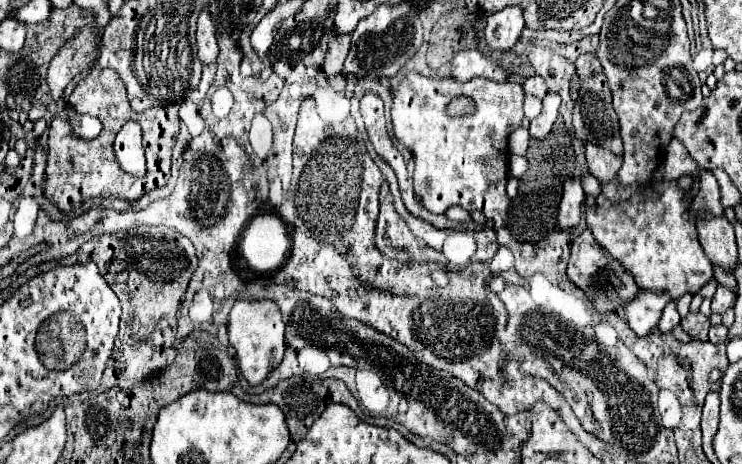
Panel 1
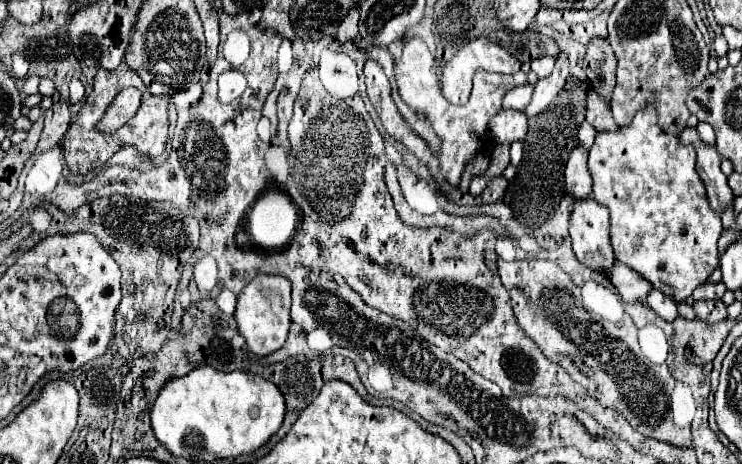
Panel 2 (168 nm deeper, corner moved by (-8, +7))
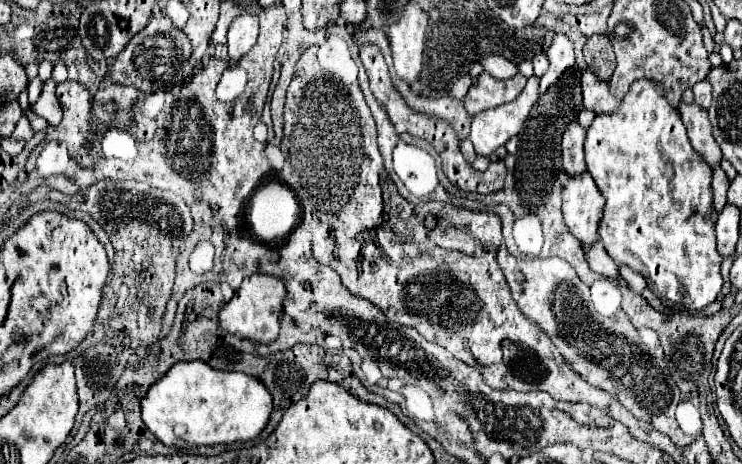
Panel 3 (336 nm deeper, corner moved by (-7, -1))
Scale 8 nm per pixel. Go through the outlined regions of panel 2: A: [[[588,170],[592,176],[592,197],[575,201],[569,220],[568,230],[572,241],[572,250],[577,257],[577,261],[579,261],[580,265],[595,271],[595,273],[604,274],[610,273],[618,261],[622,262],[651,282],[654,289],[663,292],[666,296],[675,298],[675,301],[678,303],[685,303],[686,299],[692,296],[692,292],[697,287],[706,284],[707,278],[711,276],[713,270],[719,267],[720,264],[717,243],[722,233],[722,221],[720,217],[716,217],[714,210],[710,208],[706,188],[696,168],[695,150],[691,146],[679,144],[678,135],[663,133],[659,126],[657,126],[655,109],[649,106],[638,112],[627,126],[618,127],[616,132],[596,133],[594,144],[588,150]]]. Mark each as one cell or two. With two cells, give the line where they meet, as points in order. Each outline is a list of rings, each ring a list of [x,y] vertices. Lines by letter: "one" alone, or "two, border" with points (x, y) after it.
A: two, border (592, 197), (607, 208), (609, 215), (609, 241), (617, 261)

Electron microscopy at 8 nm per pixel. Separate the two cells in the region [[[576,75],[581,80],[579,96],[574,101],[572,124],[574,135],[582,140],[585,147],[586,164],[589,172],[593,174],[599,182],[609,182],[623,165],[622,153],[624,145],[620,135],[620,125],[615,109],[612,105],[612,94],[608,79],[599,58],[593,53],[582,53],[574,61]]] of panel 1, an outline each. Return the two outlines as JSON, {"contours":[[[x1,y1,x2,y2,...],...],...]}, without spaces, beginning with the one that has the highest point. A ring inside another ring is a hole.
{"contours":[[[582,53,574,61,574,65,576,67,576,75,581,80,579,96,574,101,572,115,574,135,579,140,582,140,583,144,594,142,604,147,604,149,612,151,615,155,622,155,624,153,624,145,620,135,619,120,615,114,615,109,613,109,610,85,608,85,608,79,599,62,599,58,593,53]],[[594,142,584,144,586,154,586,164,589,172,593,174,599,182,609,182,623,165,621,155,615,155,612,151,604,149]]]}

